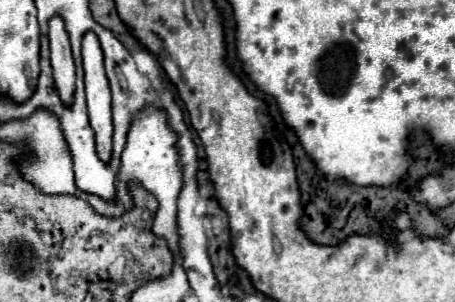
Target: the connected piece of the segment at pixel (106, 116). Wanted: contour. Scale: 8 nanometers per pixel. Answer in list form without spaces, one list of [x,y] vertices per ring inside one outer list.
[[[86,32],[82,40],[84,60],[84,84],[88,118],[94,130],[96,154],[102,162],[110,162],[112,156],[112,112],[110,112],[110,88],[104,72],[104,56],[94,32]]]

